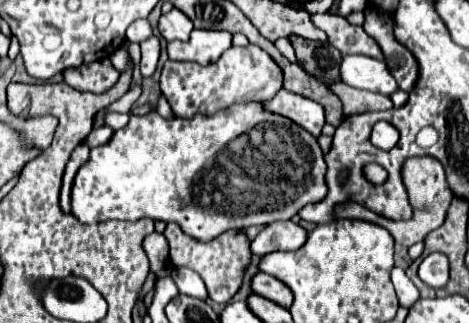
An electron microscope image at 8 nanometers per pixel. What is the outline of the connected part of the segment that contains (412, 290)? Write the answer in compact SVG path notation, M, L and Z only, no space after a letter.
M393 267L391 281L395 285L395 291L397 291L397 297L399 297L399 305L411 307L419 299L417 287L411 283L411 279L405 275L405 271L401 267Z

